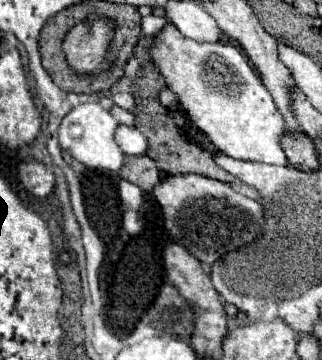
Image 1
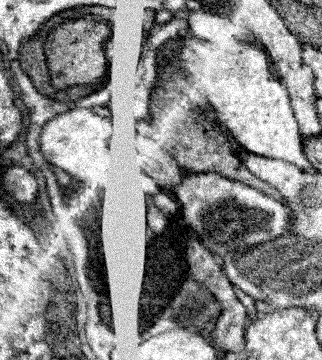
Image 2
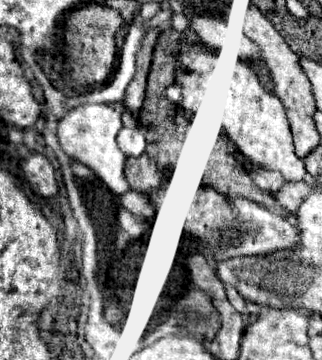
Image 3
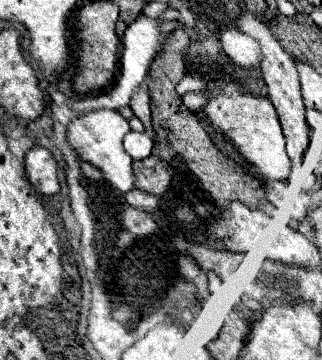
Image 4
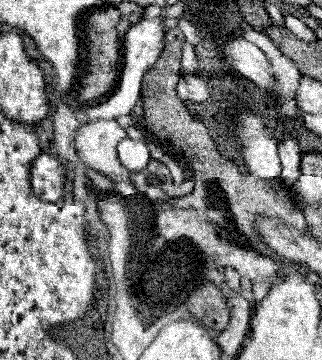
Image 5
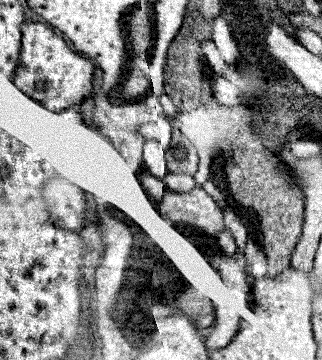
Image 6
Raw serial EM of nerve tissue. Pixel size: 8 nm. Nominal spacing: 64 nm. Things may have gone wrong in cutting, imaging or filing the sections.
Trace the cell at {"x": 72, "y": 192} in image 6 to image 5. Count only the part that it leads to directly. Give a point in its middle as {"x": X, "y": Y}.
{"x": 48, "y": 176}

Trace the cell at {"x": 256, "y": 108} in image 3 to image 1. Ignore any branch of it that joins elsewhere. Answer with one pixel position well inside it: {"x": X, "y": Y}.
{"x": 223, "y": 98}

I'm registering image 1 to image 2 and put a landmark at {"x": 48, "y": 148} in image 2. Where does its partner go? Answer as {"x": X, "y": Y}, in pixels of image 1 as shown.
{"x": 70, "y": 143}

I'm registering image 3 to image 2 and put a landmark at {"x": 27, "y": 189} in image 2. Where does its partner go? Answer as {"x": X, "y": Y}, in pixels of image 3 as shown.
{"x": 42, "y": 181}

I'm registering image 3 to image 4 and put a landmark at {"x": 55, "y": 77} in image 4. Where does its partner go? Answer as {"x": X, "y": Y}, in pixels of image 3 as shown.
{"x": 54, "y": 78}

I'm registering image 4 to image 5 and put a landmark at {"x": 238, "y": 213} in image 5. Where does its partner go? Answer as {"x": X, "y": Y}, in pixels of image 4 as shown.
{"x": 225, "y": 214}

